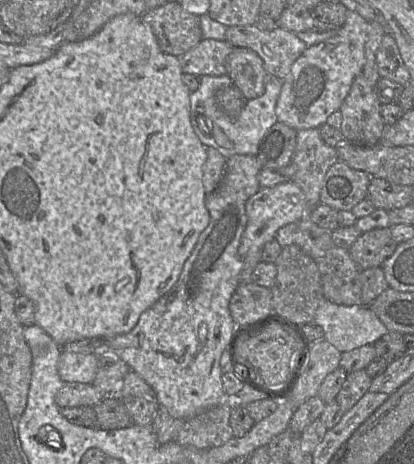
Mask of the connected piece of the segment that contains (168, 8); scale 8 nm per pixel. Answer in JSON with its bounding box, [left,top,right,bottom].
[141,1,203,57]

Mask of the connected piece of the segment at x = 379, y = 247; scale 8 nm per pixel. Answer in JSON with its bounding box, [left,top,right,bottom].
[350,228,398,269]

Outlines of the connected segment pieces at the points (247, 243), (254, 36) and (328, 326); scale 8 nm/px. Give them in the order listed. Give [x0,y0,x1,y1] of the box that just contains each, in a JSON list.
[[238,181,308,283],[226,25,308,80],[314,300,389,353]]

